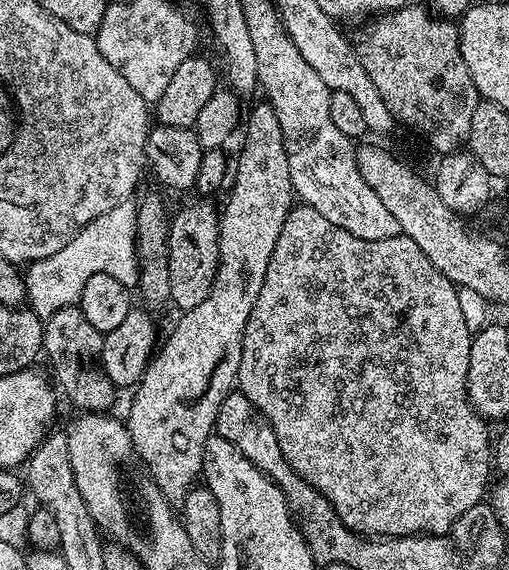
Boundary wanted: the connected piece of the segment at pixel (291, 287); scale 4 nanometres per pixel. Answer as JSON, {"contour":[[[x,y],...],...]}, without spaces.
{"contour":[[[304,203],[294,204],[290,209],[283,231],[279,231],[275,251],[271,251],[271,263],[267,263],[267,275],[263,279],[263,287],[259,287],[259,299],[255,299],[255,307],[251,307],[251,315],[243,331],[243,355],[237,372],[239,392],[247,395],[247,399],[251,399],[251,403],[255,403],[271,423],[287,463],[291,463],[291,467],[295,467],[295,471],[315,487],[315,491],[324,495],[347,528],[362,537],[445,535],[452,530],[463,511],[471,511],[471,507],[482,504],[484,497],[481,496],[484,493],[486,496],[490,484],[489,469],[491,473],[491,433],[489,437],[490,426],[486,418],[480,417],[469,402],[467,371],[473,333],[463,319],[457,290],[458,286],[447,279],[447,275],[443,275],[439,267],[423,255],[423,251],[419,251],[419,243],[415,243],[415,239],[404,235],[391,239],[359,239],[359,235],[351,235],[351,231],[335,227],[331,219],[319,215],[315,207]]]}

